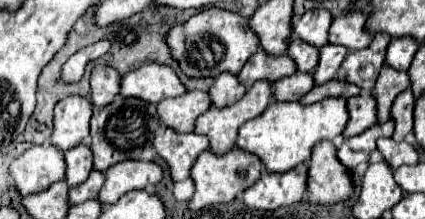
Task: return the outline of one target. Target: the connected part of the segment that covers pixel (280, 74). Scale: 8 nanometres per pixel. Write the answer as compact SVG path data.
M256 52L250 56L250 60L244 64L244 68L238 74L238 82L250 88L258 80L266 80L270 84L292 76L296 72L294 60L290 60L286 54L284 56L266 56L264 52Z

